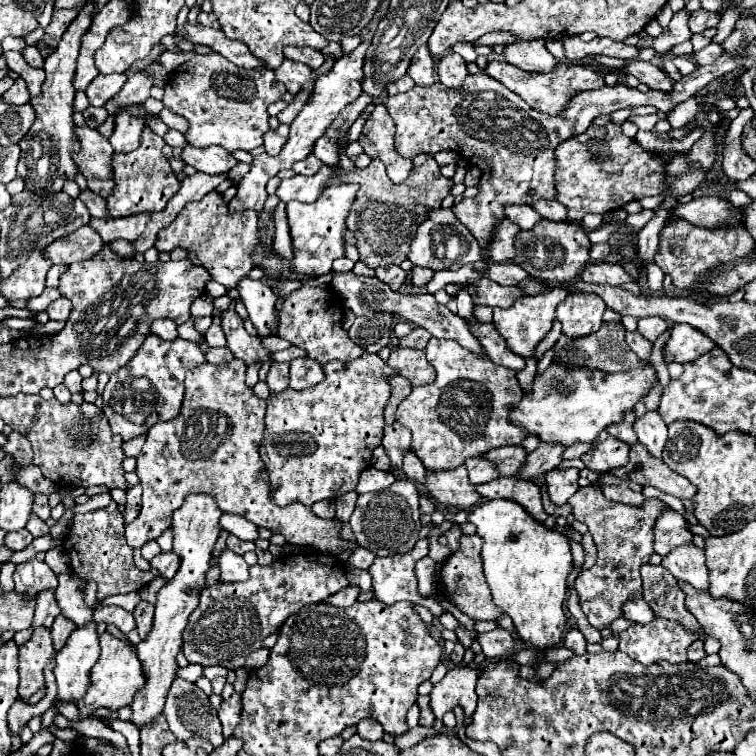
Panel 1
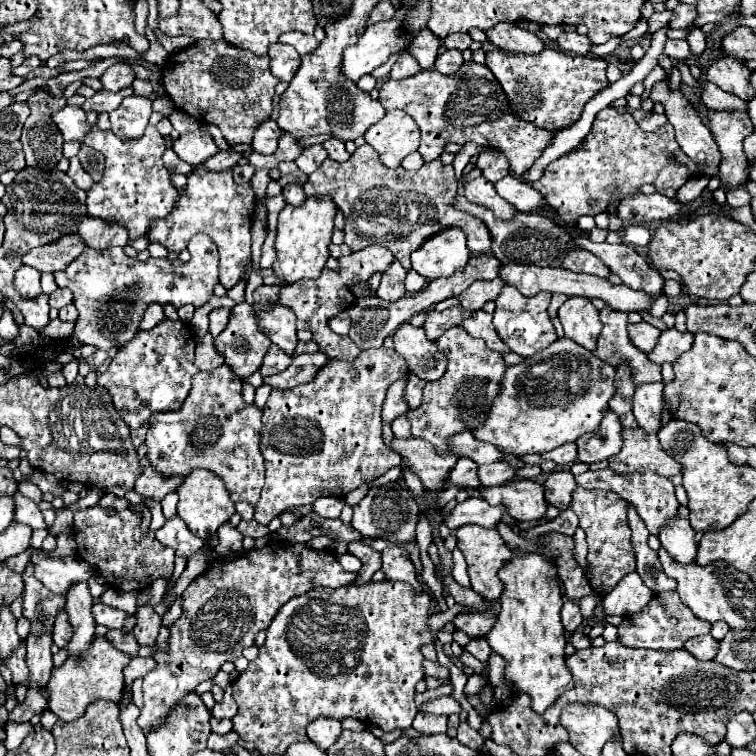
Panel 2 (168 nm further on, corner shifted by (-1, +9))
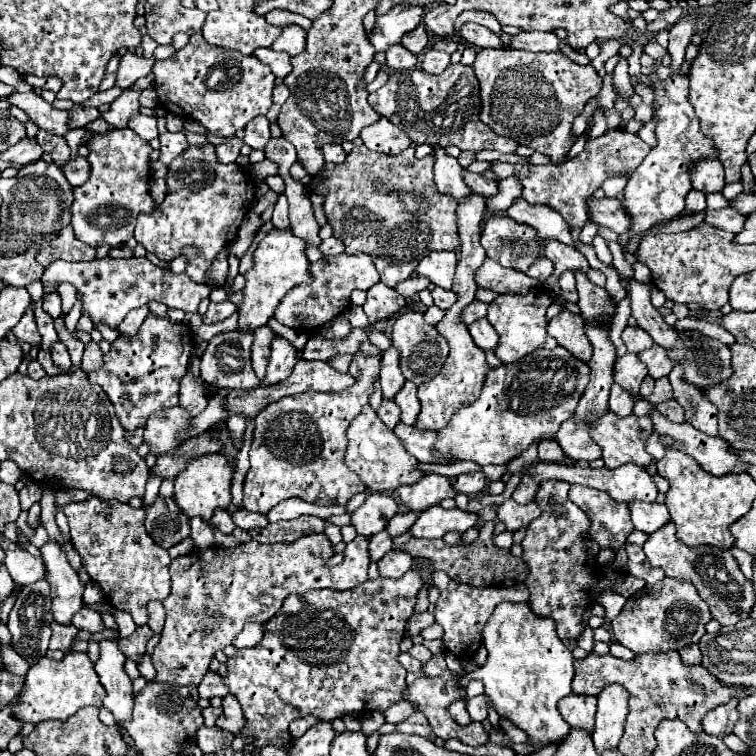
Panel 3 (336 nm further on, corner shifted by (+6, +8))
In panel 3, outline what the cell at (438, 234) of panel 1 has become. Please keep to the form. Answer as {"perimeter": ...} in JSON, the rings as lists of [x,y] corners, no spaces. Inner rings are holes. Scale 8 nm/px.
{"perimeter":[[[433,251],[417,265],[417,273],[429,277],[431,283],[437,287],[451,289],[455,267],[457,267],[455,251]]]}

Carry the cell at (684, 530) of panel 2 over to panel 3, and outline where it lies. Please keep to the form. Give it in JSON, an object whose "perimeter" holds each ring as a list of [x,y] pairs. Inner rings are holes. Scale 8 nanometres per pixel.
{"perimeter":[[[629,501],[629,509],[631,509],[631,521],[635,525],[635,529],[643,531],[643,533],[653,533],[655,529],[663,527],[665,523],[669,523],[669,511],[665,505],[661,503],[645,503],[645,501]]]}

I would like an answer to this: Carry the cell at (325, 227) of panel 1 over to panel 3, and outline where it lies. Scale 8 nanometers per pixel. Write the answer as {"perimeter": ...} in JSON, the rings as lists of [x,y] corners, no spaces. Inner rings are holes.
{"perimeter":[[[291,229],[285,231],[269,231],[263,241],[253,251],[253,267],[245,273],[245,287],[243,287],[243,301],[239,305],[239,331],[253,331],[263,327],[271,317],[279,301],[297,285],[311,283],[311,275],[307,271],[309,261],[305,257],[305,241],[291,235]]]}

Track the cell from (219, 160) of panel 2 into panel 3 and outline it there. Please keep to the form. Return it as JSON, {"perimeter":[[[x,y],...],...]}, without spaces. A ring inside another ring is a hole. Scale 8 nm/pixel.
{"perimeter":[[[229,137],[225,143],[217,145],[217,157],[221,159],[221,163],[233,163],[239,155],[243,141],[239,137]]]}

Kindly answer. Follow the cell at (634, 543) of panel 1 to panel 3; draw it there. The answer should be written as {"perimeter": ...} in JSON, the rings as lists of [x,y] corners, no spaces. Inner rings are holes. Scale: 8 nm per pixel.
{"perimeter":[[[571,485],[569,499],[573,499],[573,503],[577,503],[589,515],[589,519],[591,519],[591,537],[597,539],[597,543],[601,543],[603,549],[609,547],[609,545],[619,549],[619,545],[623,545],[627,535],[635,529],[631,519],[629,519],[627,503],[619,503],[619,501],[611,499],[605,491],[597,491],[597,489],[583,487],[583,485]]]}

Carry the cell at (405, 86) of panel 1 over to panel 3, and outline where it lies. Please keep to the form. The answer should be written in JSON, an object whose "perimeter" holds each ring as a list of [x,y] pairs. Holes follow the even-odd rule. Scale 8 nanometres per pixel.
{"perimeter":[[[393,45],[385,53],[387,53],[387,67],[391,71],[407,71],[413,69],[417,63],[417,57],[411,51],[407,51],[403,45]]]}

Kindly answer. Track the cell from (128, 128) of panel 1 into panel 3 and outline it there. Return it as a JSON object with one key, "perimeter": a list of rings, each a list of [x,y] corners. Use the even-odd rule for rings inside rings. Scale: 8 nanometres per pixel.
{"perimeter":[[[123,89],[123,93],[109,105],[109,109],[101,115],[107,119],[109,125],[113,125],[115,129],[125,129],[127,127],[127,121],[131,115],[137,115],[139,113],[139,95],[141,95],[141,89]]]}

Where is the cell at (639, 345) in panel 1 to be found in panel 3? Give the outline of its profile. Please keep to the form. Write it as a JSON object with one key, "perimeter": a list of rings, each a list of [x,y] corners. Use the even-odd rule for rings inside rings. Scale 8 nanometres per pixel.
{"perimeter":[[[625,327],[623,343],[629,353],[641,353],[653,345],[653,339],[641,327]]]}

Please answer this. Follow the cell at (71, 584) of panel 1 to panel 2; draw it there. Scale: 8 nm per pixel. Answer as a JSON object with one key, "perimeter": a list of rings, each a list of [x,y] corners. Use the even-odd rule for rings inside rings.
{"perimeter":[[[32,552],[32,564],[36,566],[36,578],[56,594],[68,594],[76,582],[86,582],[96,572],[92,564],[78,556],[48,558]]]}

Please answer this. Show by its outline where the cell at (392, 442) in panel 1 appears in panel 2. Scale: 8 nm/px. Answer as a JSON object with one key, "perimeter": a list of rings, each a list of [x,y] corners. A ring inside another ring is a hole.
{"perimeter":[[[406,378],[398,380],[396,384],[390,386],[390,390],[386,394],[386,402],[384,402],[384,410],[382,410],[382,420],[386,424],[392,424],[398,416],[404,416],[408,412],[408,404],[402,398],[404,382],[406,382]]]}

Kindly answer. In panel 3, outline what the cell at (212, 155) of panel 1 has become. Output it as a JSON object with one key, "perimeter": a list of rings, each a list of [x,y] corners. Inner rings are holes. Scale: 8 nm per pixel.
{"perimeter":[[[171,131],[161,133],[159,135],[159,143],[161,143],[159,161],[165,163],[165,165],[169,165],[177,155],[181,155],[181,151],[185,151],[185,147],[189,147],[187,141],[185,141],[185,135],[171,133]]]}

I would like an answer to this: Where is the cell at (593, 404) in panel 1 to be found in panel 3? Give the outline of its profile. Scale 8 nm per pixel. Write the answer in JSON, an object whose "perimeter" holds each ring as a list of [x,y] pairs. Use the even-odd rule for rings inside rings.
{"perimeter":[[[555,347],[553,351],[541,349],[515,363],[491,369],[481,395],[461,407],[449,425],[437,433],[433,451],[437,459],[475,461],[481,467],[489,463],[509,463],[541,435],[555,437],[557,427],[573,417],[587,383],[587,363],[573,359],[563,347]]]}

